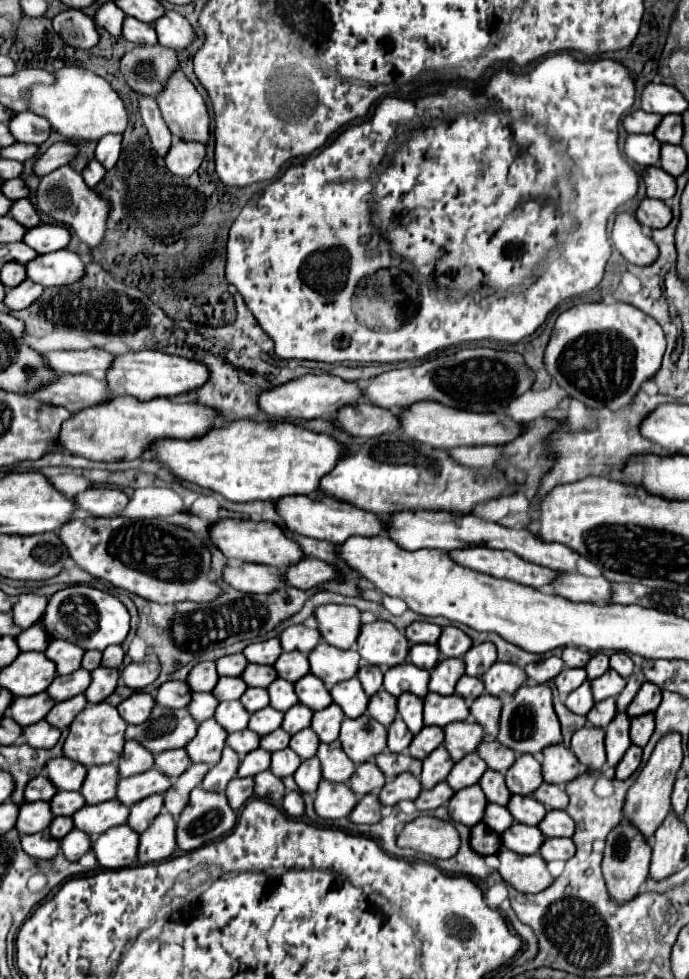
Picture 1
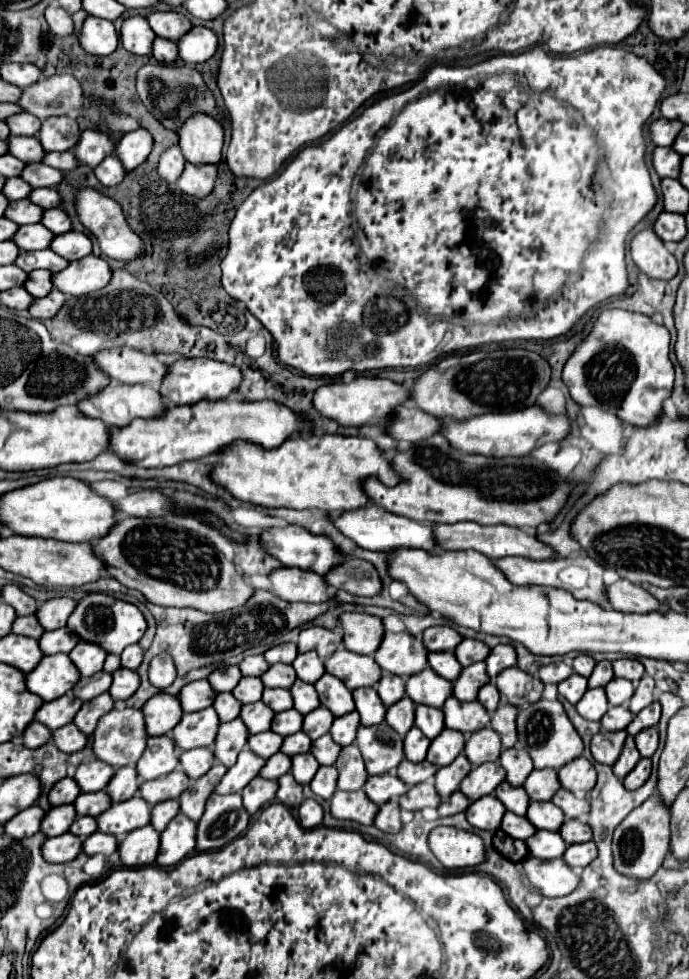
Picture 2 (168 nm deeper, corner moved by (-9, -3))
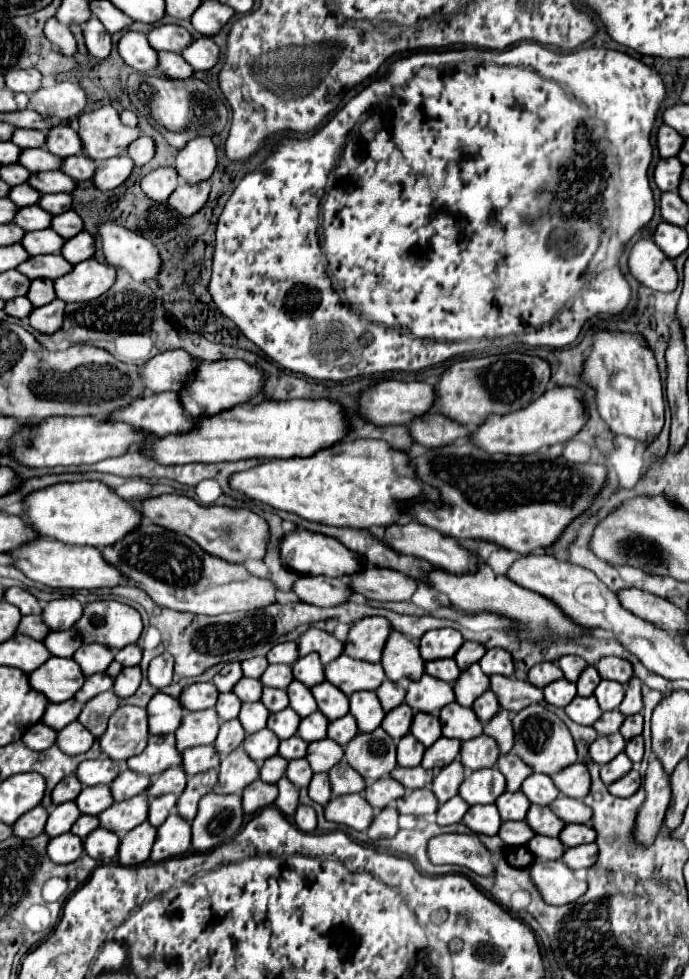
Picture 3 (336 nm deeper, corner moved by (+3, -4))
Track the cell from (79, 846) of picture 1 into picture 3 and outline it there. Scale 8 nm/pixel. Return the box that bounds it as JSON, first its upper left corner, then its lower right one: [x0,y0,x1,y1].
[84,829,118,861]

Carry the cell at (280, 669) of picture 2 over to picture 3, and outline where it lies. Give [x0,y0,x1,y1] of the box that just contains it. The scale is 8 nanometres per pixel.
[260,665,292,689]

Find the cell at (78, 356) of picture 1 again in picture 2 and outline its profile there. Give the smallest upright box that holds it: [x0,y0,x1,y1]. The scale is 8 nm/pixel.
[94,346,168,384]

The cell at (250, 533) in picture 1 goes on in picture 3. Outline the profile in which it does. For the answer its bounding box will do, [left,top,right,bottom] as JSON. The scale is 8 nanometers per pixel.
[280,529,362,577]

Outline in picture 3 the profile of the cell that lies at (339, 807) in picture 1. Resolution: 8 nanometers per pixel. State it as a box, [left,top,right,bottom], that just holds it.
[324,793,374,831]

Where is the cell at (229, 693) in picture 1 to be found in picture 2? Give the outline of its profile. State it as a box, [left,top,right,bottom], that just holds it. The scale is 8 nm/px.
[232,676,264,704]

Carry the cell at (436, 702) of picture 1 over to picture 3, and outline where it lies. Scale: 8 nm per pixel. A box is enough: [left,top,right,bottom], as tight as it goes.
[440,703,482,741]

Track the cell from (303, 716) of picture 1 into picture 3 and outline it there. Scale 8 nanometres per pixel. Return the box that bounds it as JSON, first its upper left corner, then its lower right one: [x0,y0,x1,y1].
[298,711,328,743]

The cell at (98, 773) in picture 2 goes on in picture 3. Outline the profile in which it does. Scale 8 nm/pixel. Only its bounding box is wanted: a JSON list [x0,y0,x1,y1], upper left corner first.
[76,759,120,787]

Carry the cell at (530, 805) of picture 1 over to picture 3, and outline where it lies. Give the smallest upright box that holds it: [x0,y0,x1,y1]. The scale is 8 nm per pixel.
[526,805,564,837]

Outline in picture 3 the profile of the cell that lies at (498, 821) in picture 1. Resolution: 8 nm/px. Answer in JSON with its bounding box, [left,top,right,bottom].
[498,821,534,845]

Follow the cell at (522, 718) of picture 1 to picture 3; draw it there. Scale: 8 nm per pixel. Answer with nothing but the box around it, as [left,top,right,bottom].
[512,705,576,775]

